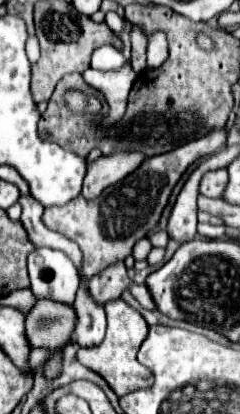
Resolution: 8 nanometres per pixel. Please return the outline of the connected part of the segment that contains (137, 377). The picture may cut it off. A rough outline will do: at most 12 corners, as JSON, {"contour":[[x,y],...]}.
{"contour":[[121,297],[107,301],[105,339],[77,359],[117,397],[149,387],[137,361],[143,315]]}

